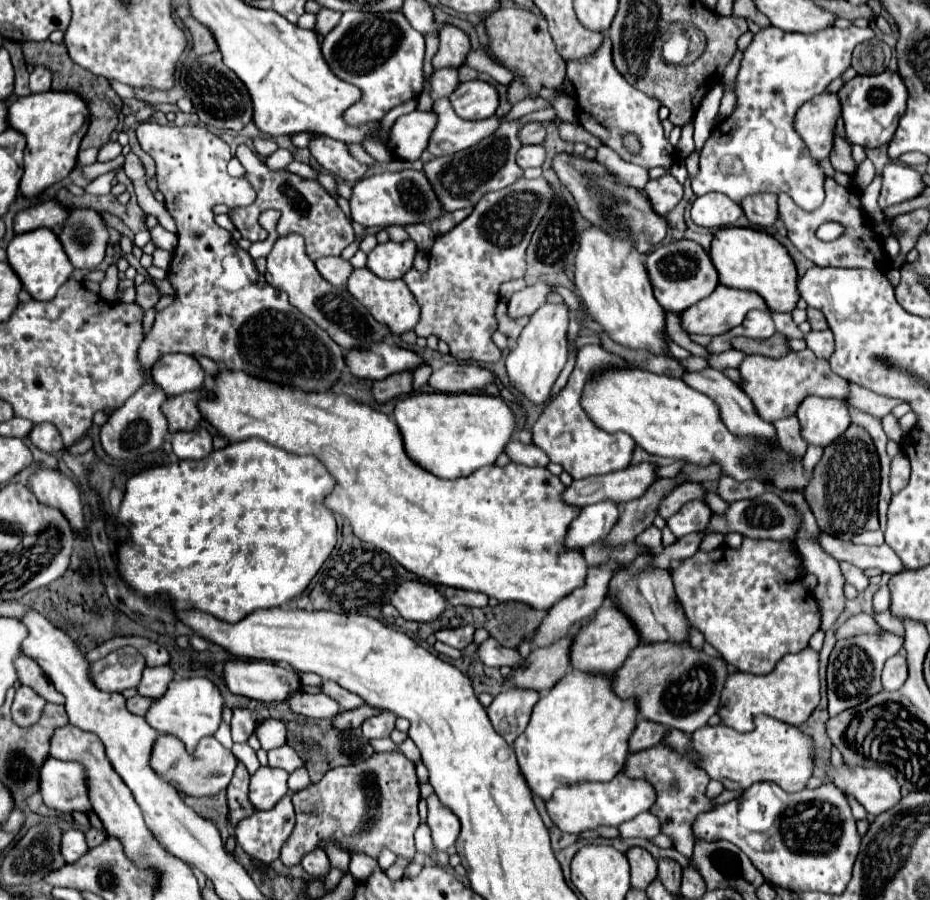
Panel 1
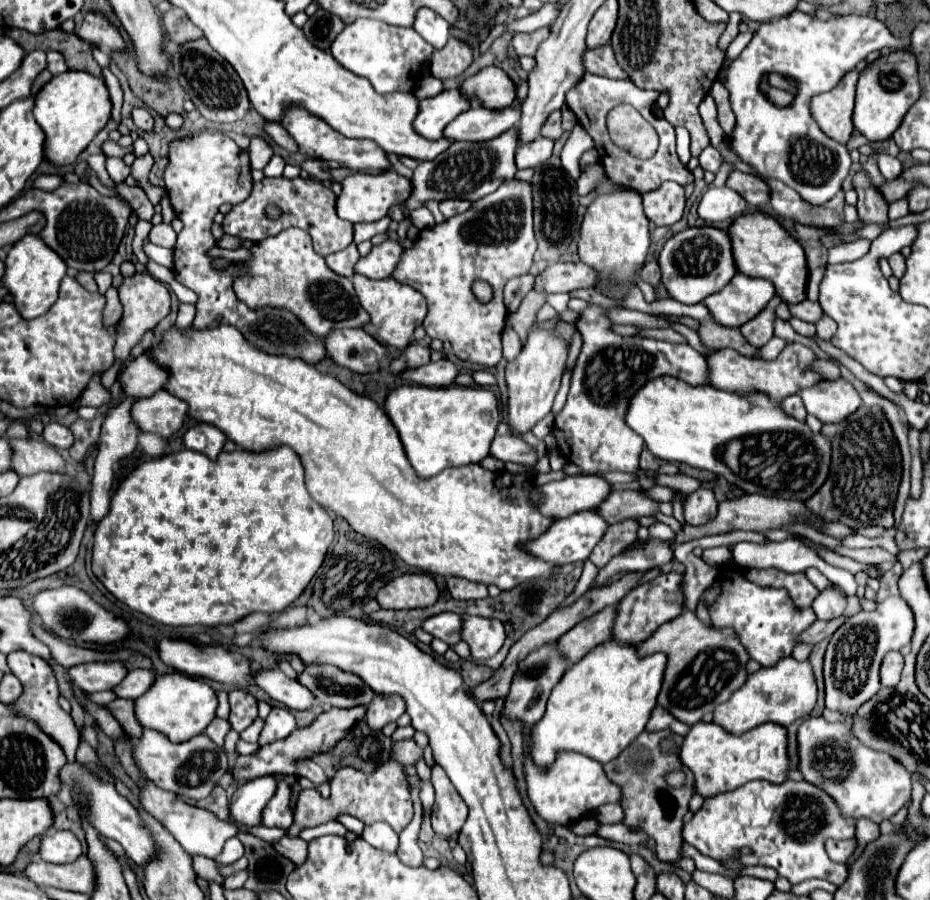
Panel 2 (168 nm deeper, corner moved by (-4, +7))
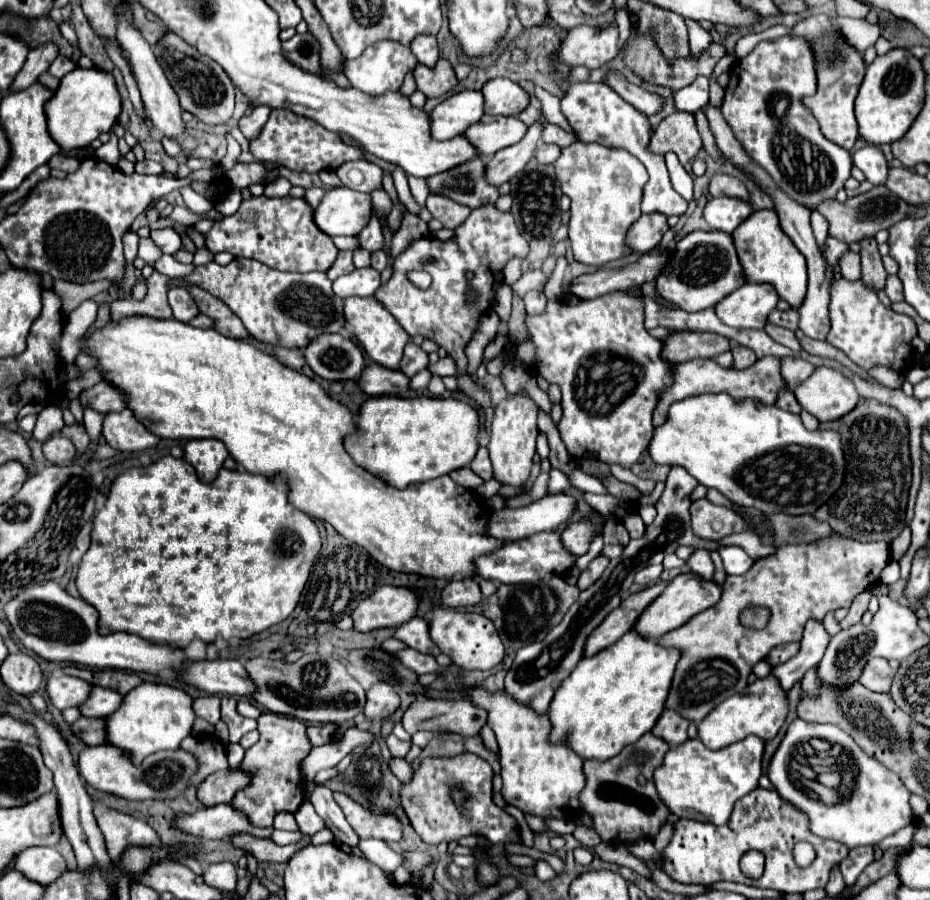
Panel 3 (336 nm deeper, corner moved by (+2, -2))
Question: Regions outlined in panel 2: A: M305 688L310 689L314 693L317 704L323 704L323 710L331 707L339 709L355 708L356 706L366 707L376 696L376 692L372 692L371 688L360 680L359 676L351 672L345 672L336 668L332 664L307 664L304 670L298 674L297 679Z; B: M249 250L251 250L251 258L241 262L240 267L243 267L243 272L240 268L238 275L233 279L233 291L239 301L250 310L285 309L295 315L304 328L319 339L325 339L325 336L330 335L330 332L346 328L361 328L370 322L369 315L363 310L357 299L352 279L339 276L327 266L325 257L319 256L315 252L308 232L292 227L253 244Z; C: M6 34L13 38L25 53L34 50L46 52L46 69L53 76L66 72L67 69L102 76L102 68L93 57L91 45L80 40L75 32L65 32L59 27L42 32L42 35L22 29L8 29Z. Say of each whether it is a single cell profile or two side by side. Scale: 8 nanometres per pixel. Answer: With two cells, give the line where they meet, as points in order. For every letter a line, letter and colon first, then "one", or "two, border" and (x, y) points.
A: one
B: one
C: two, border (46, 53), (49, 50), (58, 51), (64, 58), (68, 68)

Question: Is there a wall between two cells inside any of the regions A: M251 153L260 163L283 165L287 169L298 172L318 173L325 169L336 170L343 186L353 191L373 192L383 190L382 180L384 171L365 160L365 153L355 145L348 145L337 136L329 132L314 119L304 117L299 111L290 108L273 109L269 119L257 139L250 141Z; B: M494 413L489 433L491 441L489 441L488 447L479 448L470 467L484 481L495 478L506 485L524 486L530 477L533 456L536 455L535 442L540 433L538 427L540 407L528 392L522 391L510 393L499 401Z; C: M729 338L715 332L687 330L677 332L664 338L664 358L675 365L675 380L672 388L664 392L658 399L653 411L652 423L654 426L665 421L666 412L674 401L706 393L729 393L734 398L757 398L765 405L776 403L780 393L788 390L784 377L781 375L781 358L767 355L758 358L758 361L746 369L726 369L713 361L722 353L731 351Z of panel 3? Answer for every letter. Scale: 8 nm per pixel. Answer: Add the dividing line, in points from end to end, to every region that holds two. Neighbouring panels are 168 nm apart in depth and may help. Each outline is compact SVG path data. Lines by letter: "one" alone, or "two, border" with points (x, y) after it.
A: two, border (364, 160), (349, 160), (336, 170)
B: two, border (486, 447), (490, 462), (494, 477)
C: two, border (711, 358), (692, 358), (678, 362), (675, 365)

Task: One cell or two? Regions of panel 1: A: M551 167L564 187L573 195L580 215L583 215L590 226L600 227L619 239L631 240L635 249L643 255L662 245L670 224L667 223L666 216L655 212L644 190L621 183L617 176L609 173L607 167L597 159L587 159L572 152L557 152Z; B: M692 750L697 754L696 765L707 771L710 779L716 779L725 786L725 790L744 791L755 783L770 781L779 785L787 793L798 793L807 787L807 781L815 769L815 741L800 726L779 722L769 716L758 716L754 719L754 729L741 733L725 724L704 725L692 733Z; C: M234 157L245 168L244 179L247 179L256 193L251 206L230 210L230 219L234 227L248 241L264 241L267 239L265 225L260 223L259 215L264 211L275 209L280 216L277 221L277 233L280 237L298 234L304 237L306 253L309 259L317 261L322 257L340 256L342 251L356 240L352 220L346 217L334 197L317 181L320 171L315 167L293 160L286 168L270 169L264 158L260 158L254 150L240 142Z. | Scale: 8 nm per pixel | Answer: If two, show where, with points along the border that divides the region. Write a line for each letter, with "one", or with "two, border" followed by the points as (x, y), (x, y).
A: one
B: one
C: two, border (285, 168), (305, 178), (316, 180)

